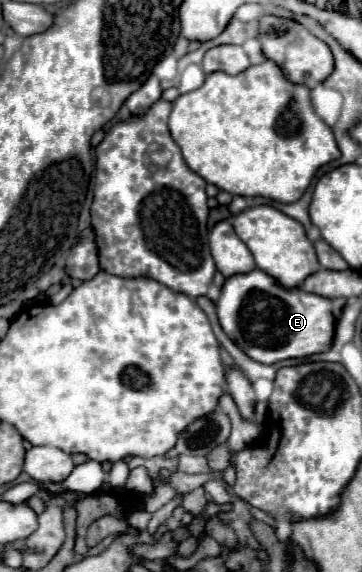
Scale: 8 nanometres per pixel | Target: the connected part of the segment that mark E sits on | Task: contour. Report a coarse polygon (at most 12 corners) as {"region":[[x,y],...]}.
{"region":[[258,268],[226,278],[226,336],[262,364],[324,352],[328,298]]}

